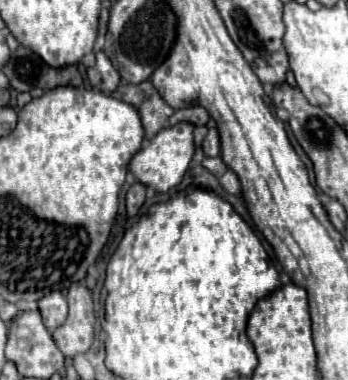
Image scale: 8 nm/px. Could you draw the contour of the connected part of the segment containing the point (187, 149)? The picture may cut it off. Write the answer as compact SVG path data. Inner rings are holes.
M178 123L174 127L168 127L168 129L162 129L144 149L140 149L128 163L128 171L146 187L152 187L154 191L158 193L166 193L168 189L176 187L190 161L192 161L192 155L194 155L194 137L192 137L192 131L194 127L190 123Z

